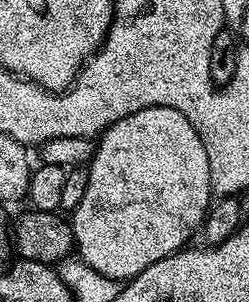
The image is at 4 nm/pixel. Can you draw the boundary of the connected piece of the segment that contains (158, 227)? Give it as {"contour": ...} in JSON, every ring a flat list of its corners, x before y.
{"contour":[[148,107,112,123,97,138,94,158,88,166,88,191,72,211,74,247,88,267,125,283,152,263,187,248,201,230,212,204,208,151,196,135,196,127,172,111,172,107]]}

